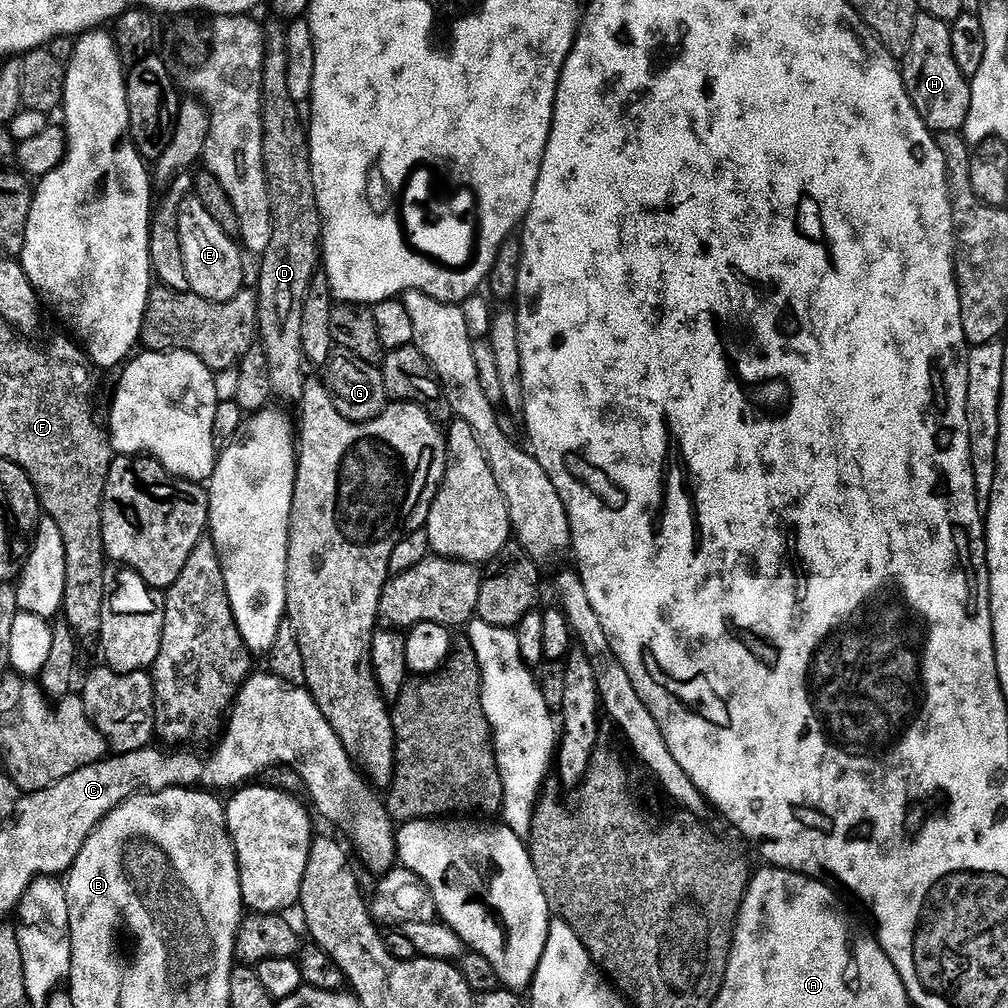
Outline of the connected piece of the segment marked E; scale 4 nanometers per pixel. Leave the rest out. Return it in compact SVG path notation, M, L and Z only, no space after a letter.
M187 198L181 202L176 231L185 259L186 278L190 291L215 304L225 304L245 287L244 256L240 248L228 237L228 232L212 217L212 212L200 200Z

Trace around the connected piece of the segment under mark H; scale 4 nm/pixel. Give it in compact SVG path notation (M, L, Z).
M917 15L916 29L908 43L908 54L903 57L904 85L912 105L918 110L922 122L934 134L959 133L970 110L972 86L969 77L959 72L951 49L951 27L936 17Z

